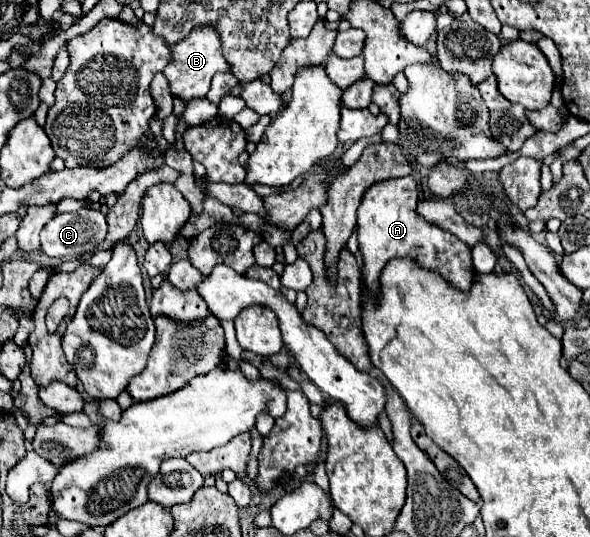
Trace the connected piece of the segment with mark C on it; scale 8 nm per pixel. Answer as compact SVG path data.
M79 209L79 211L73 211L73 213L59 213L59 215L55 215L55 219L51 219L43 227L43 231L41 231L41 249L49 257L59 257L59 259L79 257L87 251L93 251L99 243L103 243L105 233L107 233L107 219L101 211Z

